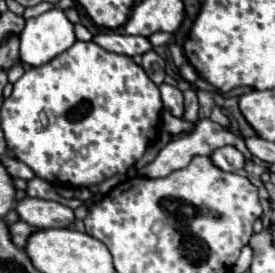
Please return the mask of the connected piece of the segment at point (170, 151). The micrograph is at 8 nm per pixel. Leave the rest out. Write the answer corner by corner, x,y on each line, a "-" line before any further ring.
201,119
191,135
185,135
179,141
167,143
159,151
159,155
155,157
153,163
149,163
147,167
141,169
141,175
165,177
171,171
187,167
195,155
209,157
209,155
213,155
215,149
225,147
225,145
237,147
247,159
252,160
252,154
246,148
243,137
237,137
235,133
231,133
225,127
219,127
211,119

